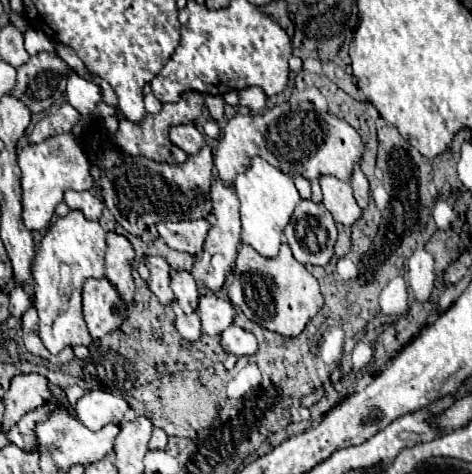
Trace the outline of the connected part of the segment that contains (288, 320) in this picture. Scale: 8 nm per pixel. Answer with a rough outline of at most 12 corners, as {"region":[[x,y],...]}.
{"region":[[240,244],[228,286],[256,324],[298,336],[324,304],[288,244]]}

